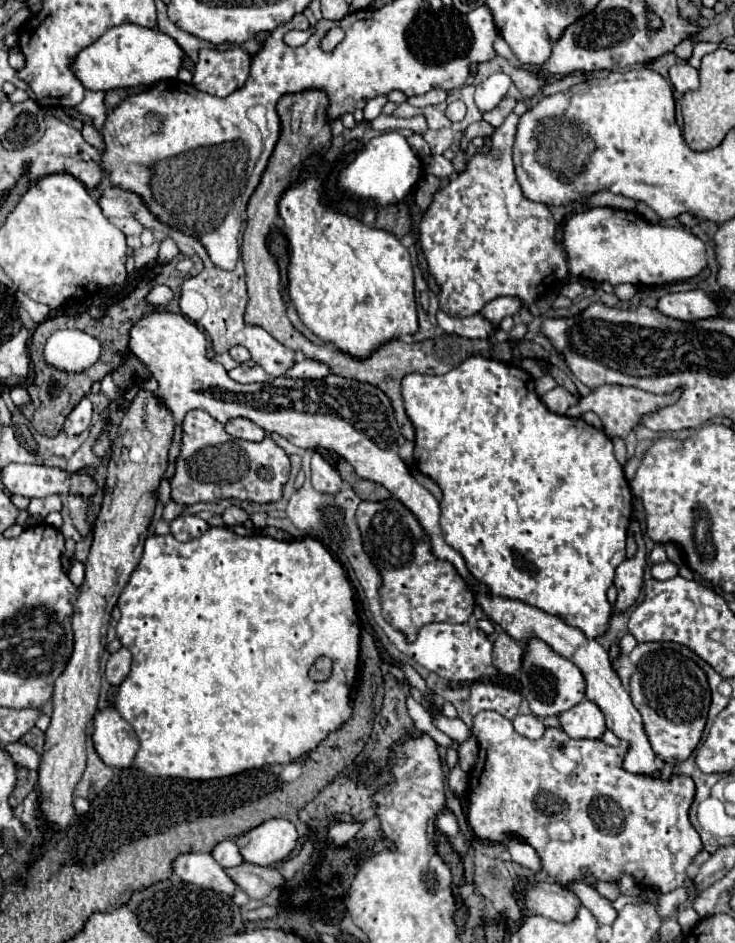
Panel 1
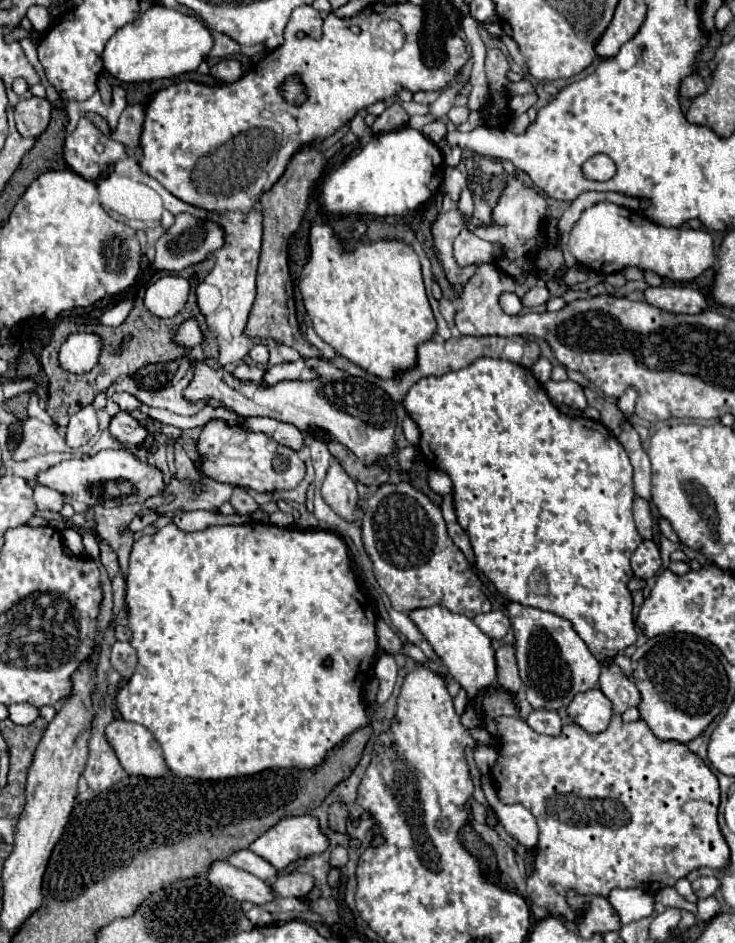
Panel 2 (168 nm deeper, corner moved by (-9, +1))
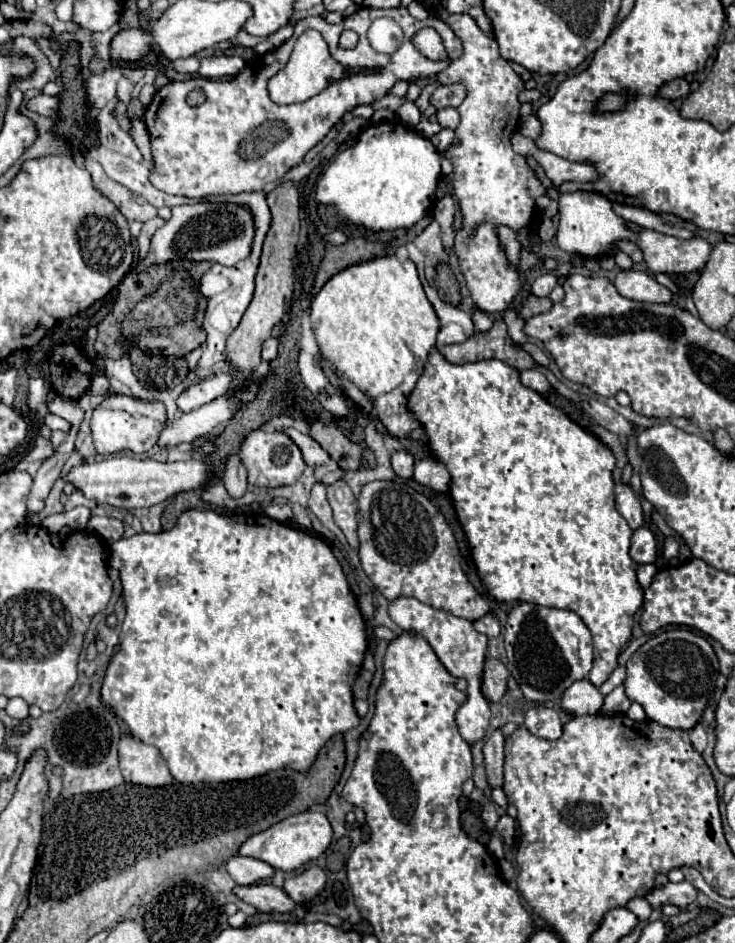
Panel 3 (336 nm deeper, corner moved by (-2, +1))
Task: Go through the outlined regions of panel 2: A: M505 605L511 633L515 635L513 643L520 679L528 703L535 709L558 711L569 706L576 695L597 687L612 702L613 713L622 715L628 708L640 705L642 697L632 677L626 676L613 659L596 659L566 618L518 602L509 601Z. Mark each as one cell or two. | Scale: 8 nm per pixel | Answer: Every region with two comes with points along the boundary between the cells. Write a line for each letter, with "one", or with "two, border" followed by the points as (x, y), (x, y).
A: two, border (599, 659), (600, 673), (599, 686)

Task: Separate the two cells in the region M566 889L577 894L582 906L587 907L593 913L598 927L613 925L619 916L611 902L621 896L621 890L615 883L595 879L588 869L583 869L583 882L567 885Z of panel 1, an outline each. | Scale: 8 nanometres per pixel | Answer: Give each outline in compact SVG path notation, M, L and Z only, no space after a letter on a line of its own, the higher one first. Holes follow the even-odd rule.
M583 869L583 883L593 887L595 891L601 893L603 897L607 897L610 901L614 901L621 896L619 887L615 883L609 883L608 881L599 881L593 877L593 873L588 869Z
M576 882L566 886L566 889L570 889L573 893L577 894L579 900L581 900L582 906L587 907L594 918L597 920L598 927L603 925L613 925L614 921L619 916L618 911L611 905L612 901L603 897L601 893L598 893L583 882Z

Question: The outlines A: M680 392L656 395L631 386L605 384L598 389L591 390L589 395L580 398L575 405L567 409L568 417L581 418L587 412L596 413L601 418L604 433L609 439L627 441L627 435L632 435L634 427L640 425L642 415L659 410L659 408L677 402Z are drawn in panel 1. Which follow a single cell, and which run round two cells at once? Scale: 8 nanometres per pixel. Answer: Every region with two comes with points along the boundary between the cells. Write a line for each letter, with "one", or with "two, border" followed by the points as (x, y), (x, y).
A: one

